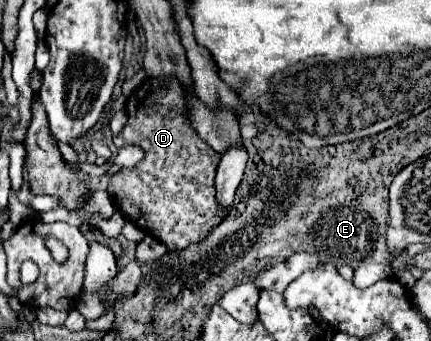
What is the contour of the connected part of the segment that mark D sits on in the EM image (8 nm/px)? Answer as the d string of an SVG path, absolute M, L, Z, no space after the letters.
M147 79L129 99L127 99L127 125L125 129L113 137L117 147L125 143L137 143L145 151L145 159L135 169L121 169L109 175L109 195L115 207L123 213L125 221L137 225L143 233L153 235L168 250L182 250L191 243L205 239L219 223L221 223L221 205L217 203L215 189L215 169L219 163L219 153L213 151L207 143L203 143L197 133L191 129L189 119L185 115L183 103L183 87L181 83L173 83L173 79L165 79L159 83L157 79Z

